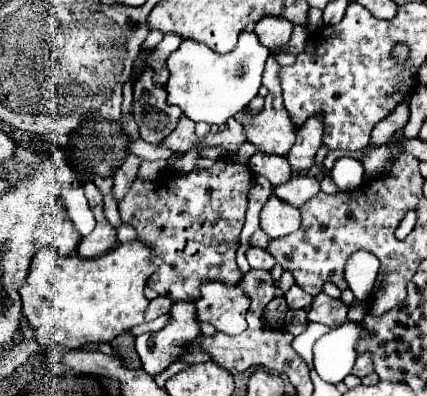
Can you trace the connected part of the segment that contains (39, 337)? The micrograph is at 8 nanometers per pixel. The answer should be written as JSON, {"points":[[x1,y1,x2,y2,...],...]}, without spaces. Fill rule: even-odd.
{"points":[[139,240,129,244,119,244,115,250,93,260,81,260,77,256,69,256,61,260,57,258,55,250,49,250,49,248,39,250,29,266,25,284,19,288,19,294,23,300,23,314,35,330,35,340,41,346,75,350,89,342,95,342,95,344,111,342,115,336,125,334,133,326,143,324,143,314,149,304,149,300,143,296,143,288,157,264,159,264,159,258,153,254,153,250,147,244]]}

